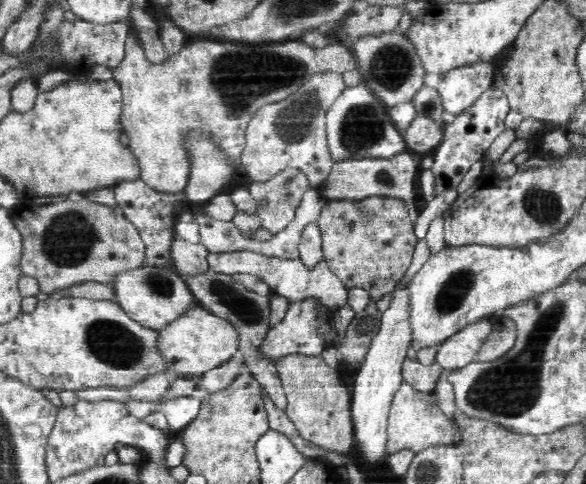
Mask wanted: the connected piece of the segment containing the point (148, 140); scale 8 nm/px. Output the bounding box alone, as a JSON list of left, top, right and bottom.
[112,34,357,193]

